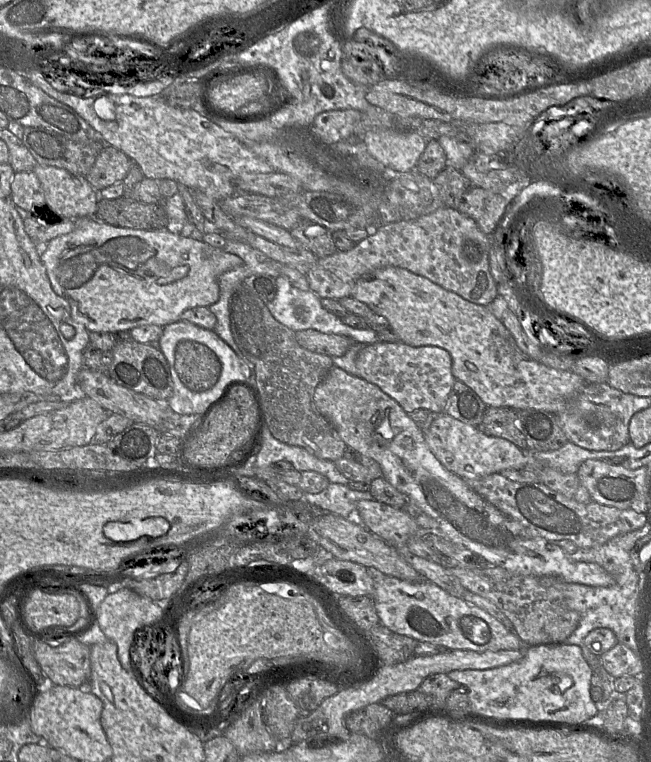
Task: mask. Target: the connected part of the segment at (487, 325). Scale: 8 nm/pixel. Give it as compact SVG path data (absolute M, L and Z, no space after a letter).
M387 266L361 277L356 282L351 297L365 303L374 313L384 316L401 342L414 347L437 346L448 351L455 379L470 387L487 407L559 413L565 410L570 400L587 383L570 370L548 367L522 353L511 333L491 313L488 306L472 303L405 268Z

